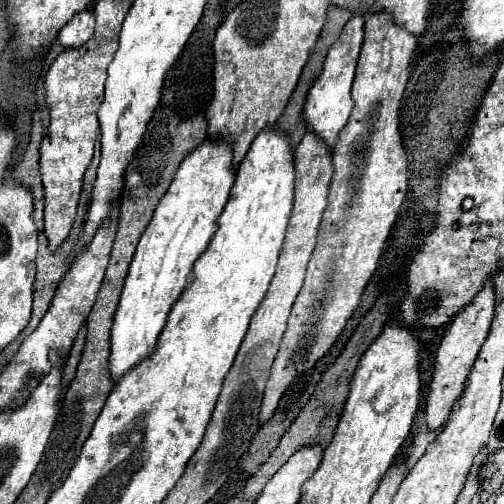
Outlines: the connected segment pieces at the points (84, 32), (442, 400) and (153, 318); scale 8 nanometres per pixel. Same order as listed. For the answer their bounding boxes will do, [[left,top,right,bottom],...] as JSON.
[[58,10,94,48],[426,280,496,430],[108,136,236,384]]

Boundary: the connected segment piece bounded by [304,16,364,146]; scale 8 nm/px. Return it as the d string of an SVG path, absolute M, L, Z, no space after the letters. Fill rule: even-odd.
M352 16L340 38L332 44L326 62L324 62L324 70L322 74L316 78L316 82L312 84L308 98L306 98L306 106L304 106L304 118L308 122L308 128L312 132L316 132L324 142L328 142L328 146L334 146L338 140L340 130L346 126L350 112L352 112L352 98L350 98L350 88L352 88L352 80L354 80L354 68L356 68L356 60L358 60L358 52L362 46L362 38L364 38L364 18L362 16Z

